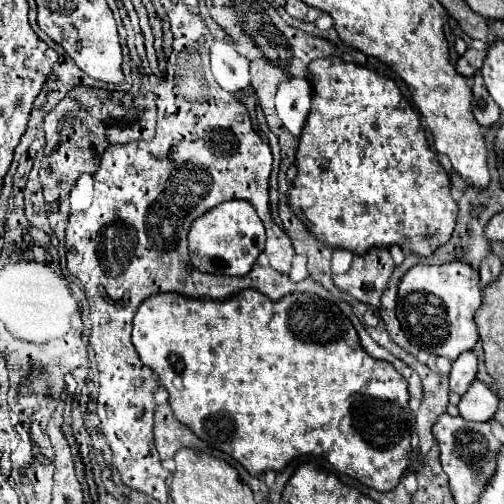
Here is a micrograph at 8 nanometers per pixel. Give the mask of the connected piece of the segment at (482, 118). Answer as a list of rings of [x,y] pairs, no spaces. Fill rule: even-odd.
[[[477,72],[473,76],[473,82],[471,82],[471,90],[473,90],[473,114],[475,114],[475,120],[481,124],[481,126],[493,126],[497,120],[499,120],[499,108],[495,104],[495,100],[489,96],[483,80],[481,80],[481,72]]]

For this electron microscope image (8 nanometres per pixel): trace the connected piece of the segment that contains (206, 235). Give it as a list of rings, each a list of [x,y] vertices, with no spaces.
[[[245,200],[223,202],[207,214],[199,216],[189,230],[189,256],[191,264],[209,274],[245,276],[251,272],[257,256],[265,246],[265,228],[255,214],[255,208]]]

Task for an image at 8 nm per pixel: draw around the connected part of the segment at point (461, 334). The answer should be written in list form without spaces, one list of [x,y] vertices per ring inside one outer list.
[[[455,260],[441,266],[417,264],[399,282],[397,318],[401,322],[401,328],[417,350],[425,350],[435,356],[457,360],[461,352],[473,350],[479,340],[473,314],[479,306],[479,272],[473,270],[467,262]]]

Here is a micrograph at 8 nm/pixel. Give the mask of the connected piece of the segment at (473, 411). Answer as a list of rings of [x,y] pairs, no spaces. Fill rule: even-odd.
[[[475,380],[469,390],[463,394],[459,402],[459,412],[465,420],[473,422],[489,422],[497,410],[499,398],[491,388],[487,388],[483,382]]]

